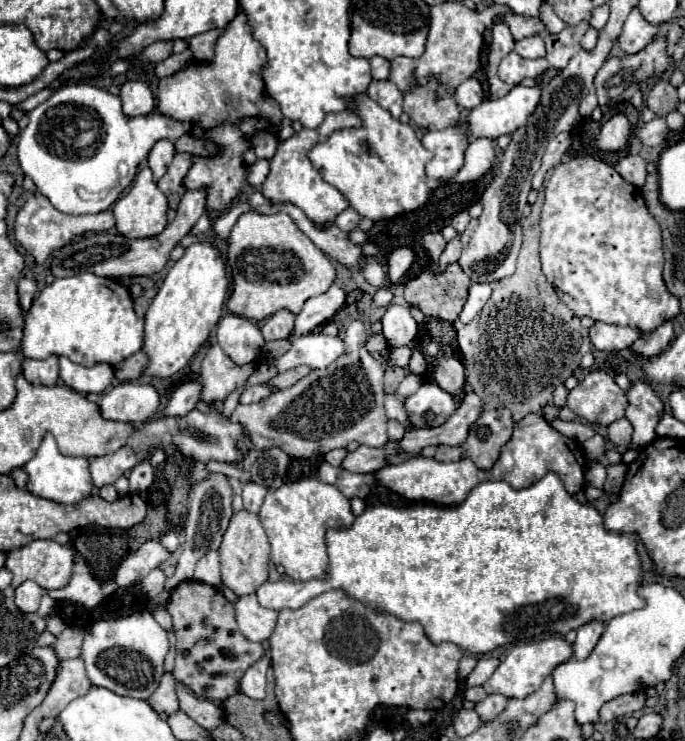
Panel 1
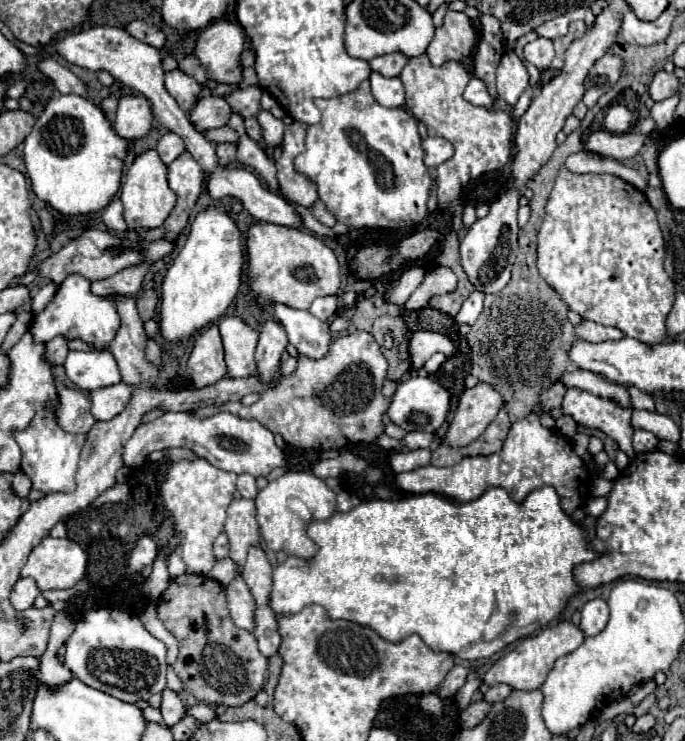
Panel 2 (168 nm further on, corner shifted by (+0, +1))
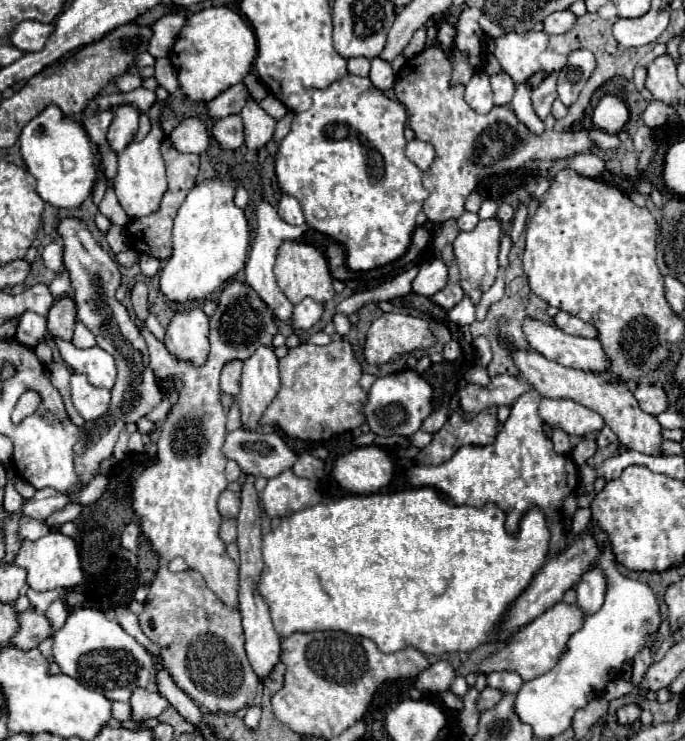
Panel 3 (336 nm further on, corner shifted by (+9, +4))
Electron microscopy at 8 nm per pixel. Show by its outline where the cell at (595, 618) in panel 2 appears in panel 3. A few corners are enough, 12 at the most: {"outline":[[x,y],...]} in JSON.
{"outline":[[599,565],[577,583],[577,605],[585,615],[601,609],[607,577]]}

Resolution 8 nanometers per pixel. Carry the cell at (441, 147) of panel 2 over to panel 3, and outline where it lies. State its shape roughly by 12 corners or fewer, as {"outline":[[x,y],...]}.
{"outline":[[413,139],[405,155],[421,171],[433,165],[433,145]]}

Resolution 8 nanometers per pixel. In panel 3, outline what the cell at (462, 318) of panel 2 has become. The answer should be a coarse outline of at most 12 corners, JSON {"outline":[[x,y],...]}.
{"outline":[[469,297],[449,311],[449,319],[457,325],[475,321],[475,305]]}

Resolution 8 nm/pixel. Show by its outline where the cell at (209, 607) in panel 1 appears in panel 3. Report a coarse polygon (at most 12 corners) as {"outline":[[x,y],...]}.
{"outline":[[161,565],[139,623],[209,713],[253,703],[239,609]]}

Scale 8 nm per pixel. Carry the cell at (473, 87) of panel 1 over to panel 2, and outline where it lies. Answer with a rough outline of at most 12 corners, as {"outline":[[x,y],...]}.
{"outline":[[472,78],[464,98],[474,106],[490,108],[494,98],[482,80]]}

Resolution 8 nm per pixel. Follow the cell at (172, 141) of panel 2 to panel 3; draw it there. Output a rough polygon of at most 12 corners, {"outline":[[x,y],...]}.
{"outline":[[187,117],[171,143],[183,153],[203,153],[211,133],[203,119]]}

